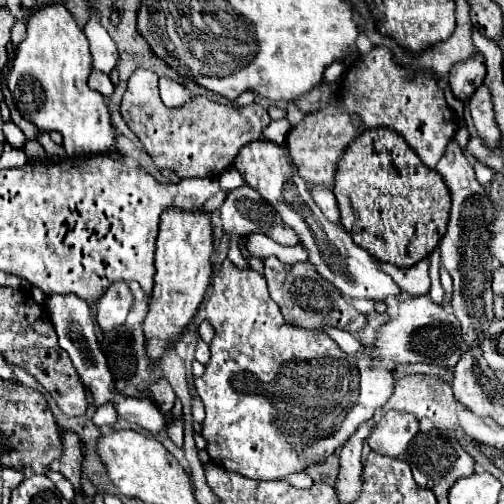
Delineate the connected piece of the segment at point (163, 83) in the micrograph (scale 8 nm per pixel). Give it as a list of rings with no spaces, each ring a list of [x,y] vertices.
[[[160,77],[160,97],[162,97],[166,107],[180,107],[192,95],[190,95],[186,85],[182,85],[174,79],[168,79],[168,77]]]

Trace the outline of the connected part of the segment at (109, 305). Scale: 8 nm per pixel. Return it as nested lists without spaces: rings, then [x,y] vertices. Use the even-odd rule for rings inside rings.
[[[118,281],[112,287],[108,287],[104,295],[100,295],[100,299],[96,301],[96,323],[100,325],[100,329],[108,333],[124,325],[132,301],[134,297],[124,281]]]

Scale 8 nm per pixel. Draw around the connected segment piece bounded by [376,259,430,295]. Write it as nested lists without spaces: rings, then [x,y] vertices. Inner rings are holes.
[[[376,259],[376,265],[394,279],[394,283],[410,293],[410,295],[426,295],[430,291],[430,277],[428,277],[428,259],[422,259],[414,267],[396,267],[390,263],[382,263]]]

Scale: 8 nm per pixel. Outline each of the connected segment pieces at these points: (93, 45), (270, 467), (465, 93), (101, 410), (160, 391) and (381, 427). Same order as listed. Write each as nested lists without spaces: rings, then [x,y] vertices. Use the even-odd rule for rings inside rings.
[[[92,7],[92,15],[90,21],[84,27],[84,35],[90,41],[90,51],[92,51],[92,65],[94,69],[108,73],[120,63],[120,53],[116,51],[116,43],[114,39],[110,39],[108,31],[100,25],[98,19],[98,11]]]
[[[226,259],[212,287],[214,291],[206,299],[206,319],[216,329],[210,343],[212,357],[206,373],[194,379],[196,391],[206,407],[200,435],[206,439],[206,453],[216,465],[236,471],[246,479],[284,479],[290,473],[304,471],[310,463],[328,459],[336,449],[342,449],[344,441],[362,421],[374,415],[376,407],[388,401],[396,383],[394,371],[400,363],[428,363],[452,369],[464,351],[470,349],[456,317],[428,297],[404,301],[398,315],[388,317],[378,329],[372,347],[362,347],[354,357],[344,353],[328,333],[286,323],[280,307],[268,295],[266,279],[256,271],[242,271]]]
[[[480,55],[456,63],[450,71],[450,87],[454,95],[462,101],[468,101],[482,83],[484,83],[484,59],[480,59]]]
[[[106,403],[106,405],[98,407],[96,413],[94,413],[94,423],[96,423],[98,427],[100,427],[100,425],[114,425],[116,419],[118,419],[118,415],[116,415],[116,409],[114,409],[112,403]]]
[[[166,379],[154,381],[154,383],[150,385],[150,391],[152,391],[152,395],[156,397],[158,407],[160,407],[162,413],[168,413],[168,411],[174,407],[174,397],[176,397],[176,395],[174,395],[174,391],[172,391],[172,387],[168,385]]]
[[[388,411],[368,437],[368,445],[374,453],[398,457],[408,449],[408,443],[414,439],[416,433],[418,433],[418,423],[414,415]]]

